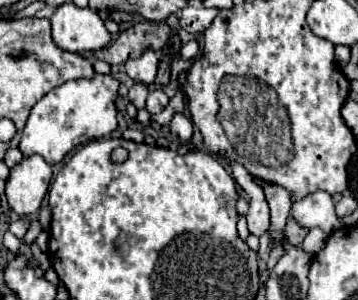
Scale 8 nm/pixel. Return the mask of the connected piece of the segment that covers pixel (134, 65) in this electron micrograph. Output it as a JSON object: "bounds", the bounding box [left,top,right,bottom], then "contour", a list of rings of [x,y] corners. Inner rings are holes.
{"bounds":[125,50,159,86],"contour":[[[147,50],[141,58],[125,62],[125,68],[133,80],[151,86],[155,82],[155,76],[157,76],[157,64],[159,64],[157,54],[153,50]]]}

